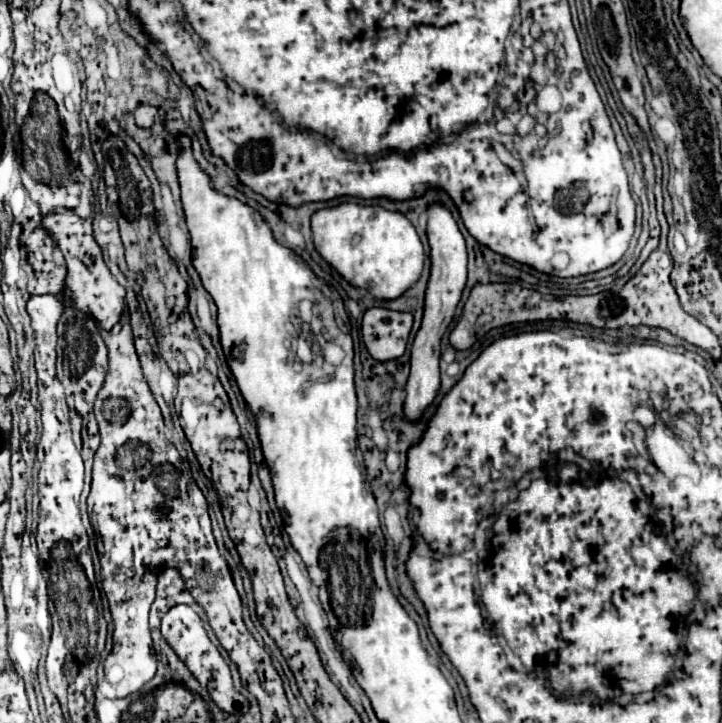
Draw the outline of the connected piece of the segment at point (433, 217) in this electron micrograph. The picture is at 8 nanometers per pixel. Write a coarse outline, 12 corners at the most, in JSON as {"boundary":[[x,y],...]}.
{"boundary":[[427,209],[431,277],[411,347],[405,417],[439,391],[439,345],[467,281],[465,239]]}

